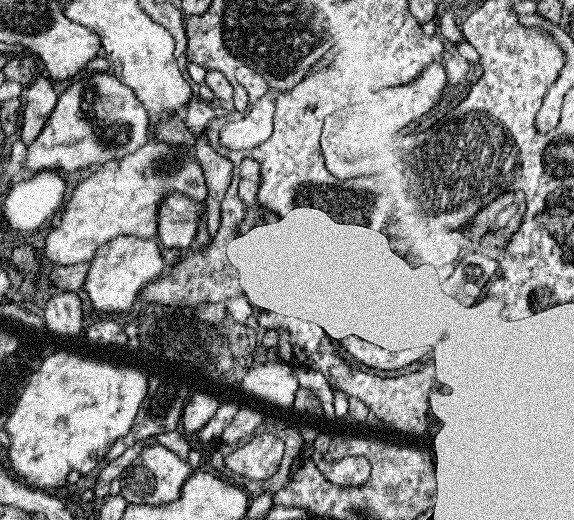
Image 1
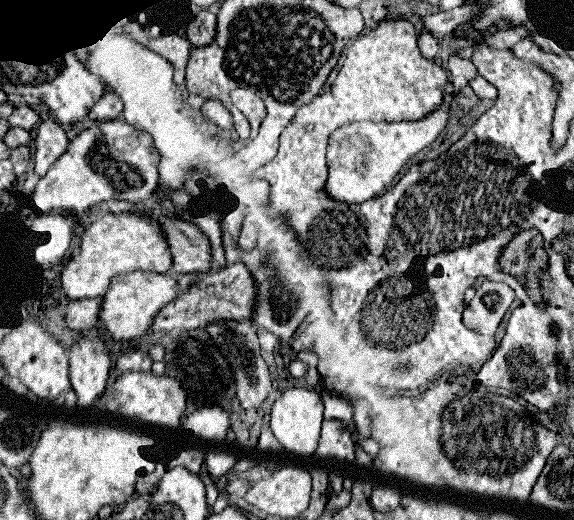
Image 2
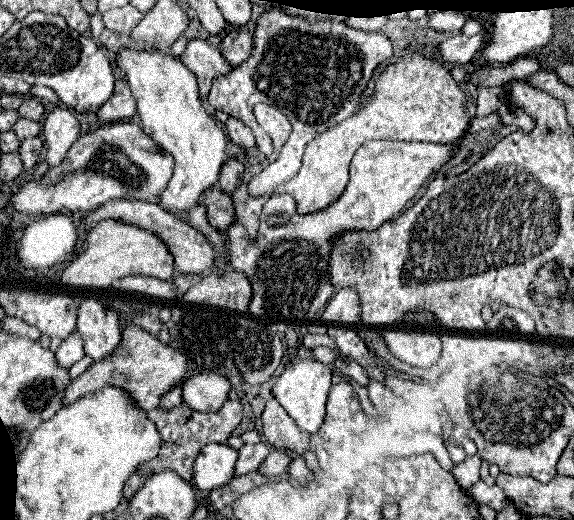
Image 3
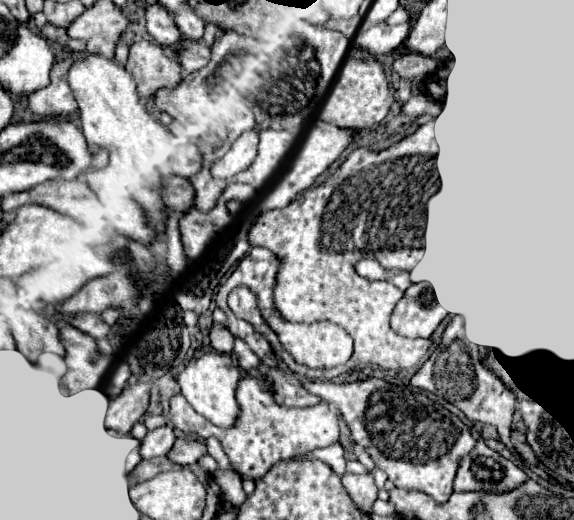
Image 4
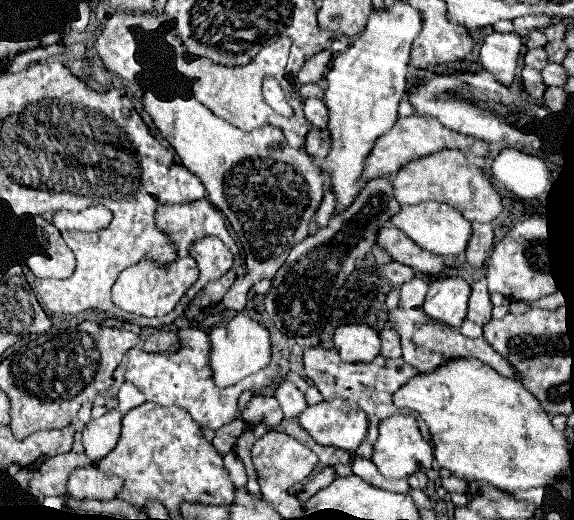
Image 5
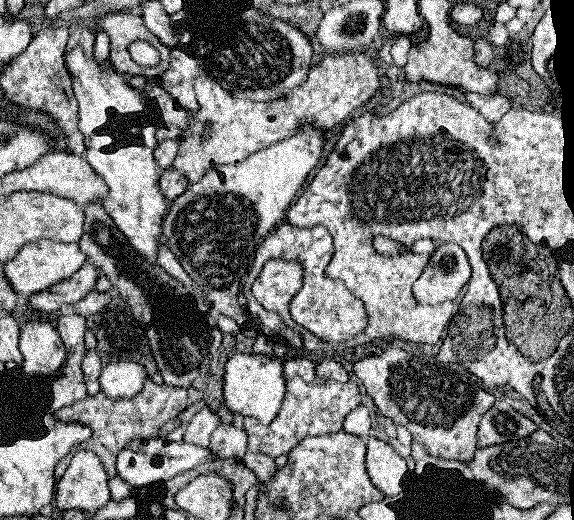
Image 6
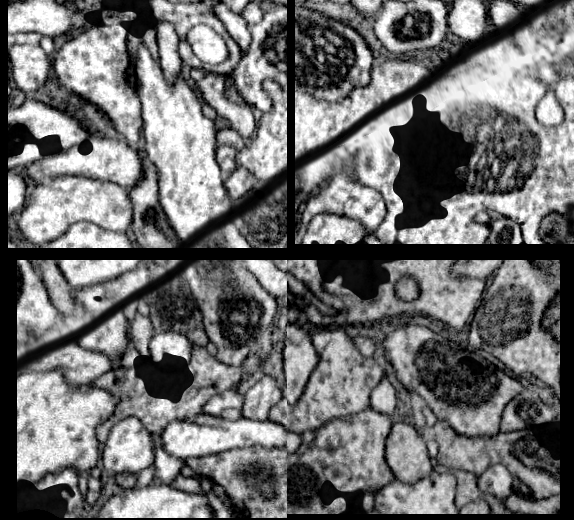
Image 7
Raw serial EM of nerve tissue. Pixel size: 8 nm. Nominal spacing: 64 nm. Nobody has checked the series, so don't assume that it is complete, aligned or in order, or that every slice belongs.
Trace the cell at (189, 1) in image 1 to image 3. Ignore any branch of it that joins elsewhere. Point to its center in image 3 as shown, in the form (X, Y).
(239, 45)

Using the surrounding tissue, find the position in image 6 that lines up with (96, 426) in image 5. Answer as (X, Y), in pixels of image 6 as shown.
(392, 456)

